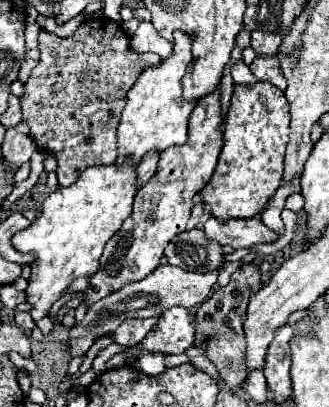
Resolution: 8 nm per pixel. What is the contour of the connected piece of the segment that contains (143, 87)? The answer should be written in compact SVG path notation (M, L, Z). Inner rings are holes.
M176 31L172 57L162 61L158 67L148 67L140 75L136 85L128 91L126 107L122 109L118 131L116 131L116 137L118 137L116 165L124 163L126 157L130 157L134 165L138 165L146 153L150 151L160 153L166 147L182 145L186 141L186 121L196 103L192 101L188 103L182 99L180 79L186 73L186 65L192 61L190 47L192 47L192 37Z

